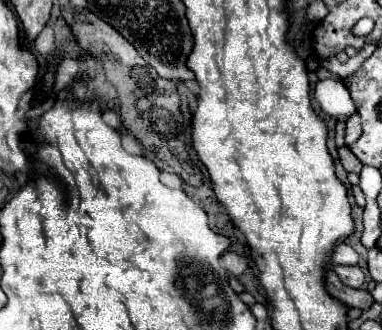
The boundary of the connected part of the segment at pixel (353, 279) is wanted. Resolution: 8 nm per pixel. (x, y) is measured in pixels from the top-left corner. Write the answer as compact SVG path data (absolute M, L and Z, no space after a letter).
M355 265L355 267L335 267L335 273L337 273L337 277L341 279L341 283L343 285L347 285L347 287L355 287L355 289L359 289L359 287L363 287L363 283L365 283L365 275L363 275L363 271Z

